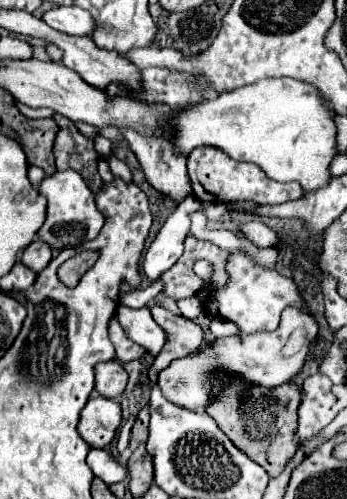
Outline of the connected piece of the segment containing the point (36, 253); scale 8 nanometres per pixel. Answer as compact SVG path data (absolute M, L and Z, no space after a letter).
M34 240L20 256L20 262L24 266L28 266L32 272L42 272L48 262L52 260L52 252L50 252L50 246L46 246L42 240Z

